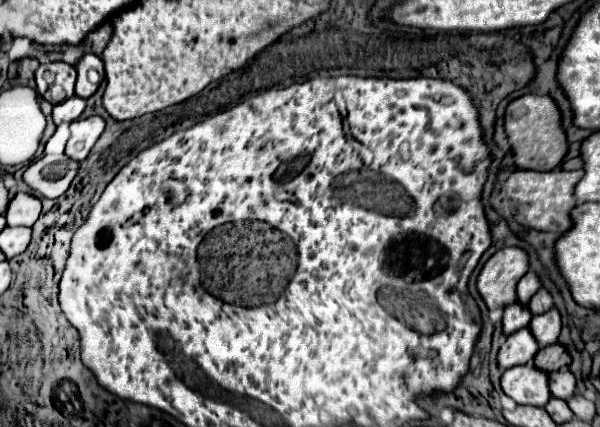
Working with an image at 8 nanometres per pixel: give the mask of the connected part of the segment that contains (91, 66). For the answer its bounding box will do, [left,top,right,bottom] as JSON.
[76,54,104,98]

